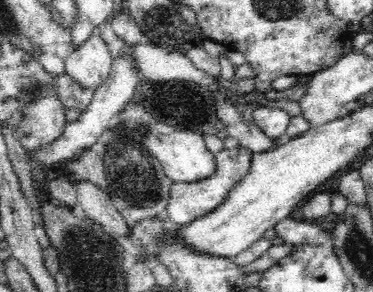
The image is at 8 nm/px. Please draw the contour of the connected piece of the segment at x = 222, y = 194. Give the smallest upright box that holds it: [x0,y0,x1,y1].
[164,143,253,226]

